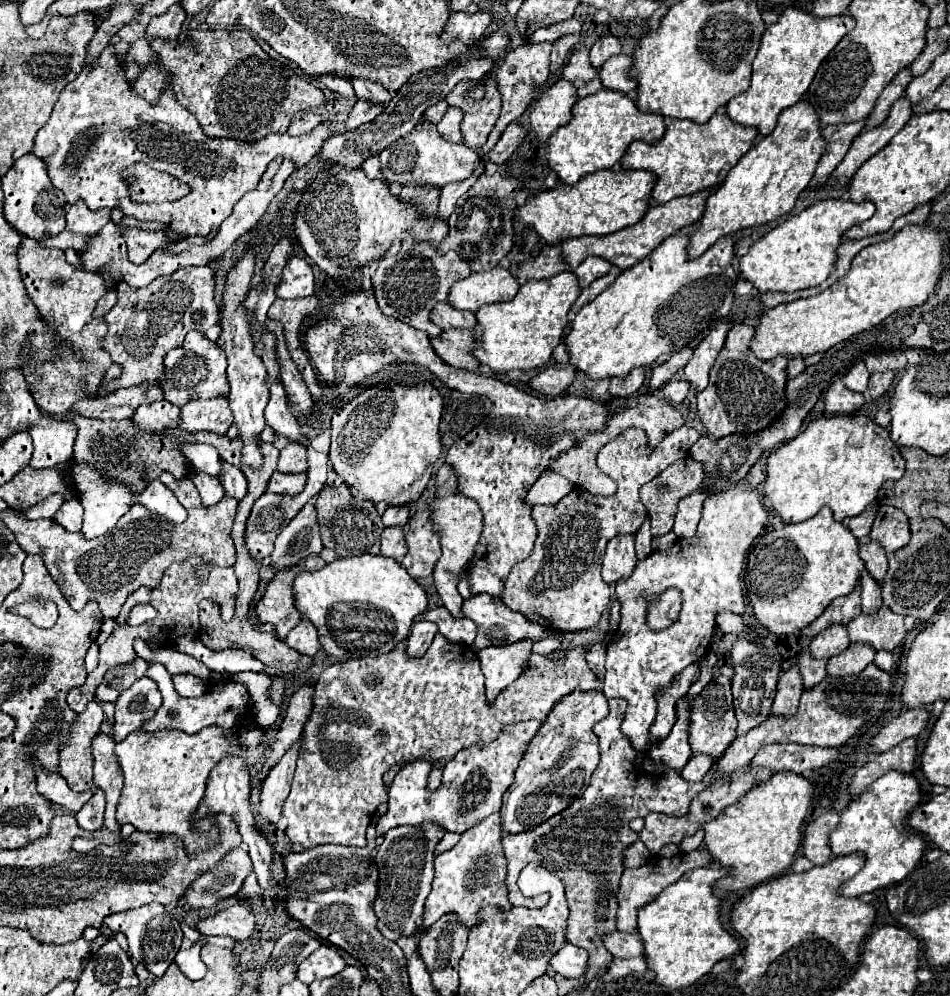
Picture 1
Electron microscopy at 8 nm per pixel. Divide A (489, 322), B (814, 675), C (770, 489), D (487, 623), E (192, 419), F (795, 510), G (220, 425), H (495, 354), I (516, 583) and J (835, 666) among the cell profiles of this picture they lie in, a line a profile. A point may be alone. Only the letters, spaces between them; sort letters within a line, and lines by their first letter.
A H
B
C F
D
E G
I
J

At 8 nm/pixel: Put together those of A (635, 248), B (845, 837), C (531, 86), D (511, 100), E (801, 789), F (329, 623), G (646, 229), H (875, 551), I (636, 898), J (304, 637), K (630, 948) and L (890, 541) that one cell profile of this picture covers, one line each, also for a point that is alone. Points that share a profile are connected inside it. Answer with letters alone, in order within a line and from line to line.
A G
B
C D
E
F
H
I
J
K
L

